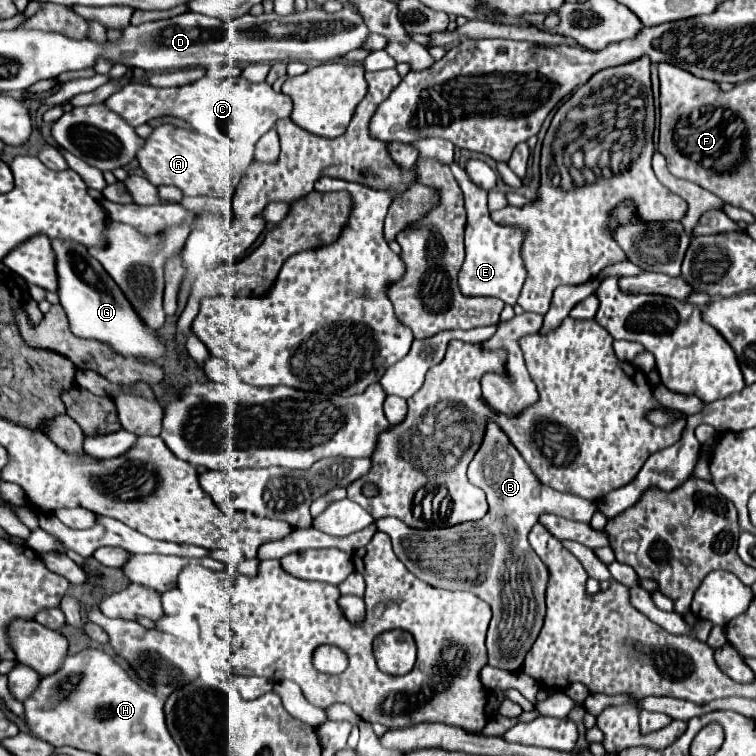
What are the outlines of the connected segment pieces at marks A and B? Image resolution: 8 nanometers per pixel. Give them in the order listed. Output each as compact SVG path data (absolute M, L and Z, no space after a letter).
M163 124L151 132L151 136L145 140L145 146L137 152L139 166L145 174L145 178L153 186L177 186L183 196L215 196L221 197L225 202L229 202L232 208L232 199L237 185L242 179L244 172L254 161L255 144L243 138L231 140L227 134L217 134L215 138L211 136L201 136L197 132L185 130L185 128L175 128L171 124Z
M489 418L481 448L471 460L467 474L475 486L485 490L489 500L489 512L481 520L449 528L417 530L409 528L399 518L383 518L377 526L389 534L393 552L419 580L437 588L469 590L485 600L493 610L487 630L487 664L511 672L521 670L525 654L531 650L543 626L545 586L549 580L545 564L527 542L527 534L539 516L546 513L589 522L597 504L541 484L509 442L507 434L495 424L495 418Z

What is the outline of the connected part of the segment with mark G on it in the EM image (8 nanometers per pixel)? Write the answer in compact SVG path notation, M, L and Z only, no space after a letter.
M59 238L51 240L51 246L55 254L57 294L61 298L61 306L67 312L73 334L77 334L79 338L107 342L115 352L123 356L135 356L153 362L165 354L165 344L157 340L157 332L149 330L141 322L141 318L133 312L131 304L125 300L113 278L93 256L89 256L85 246Z

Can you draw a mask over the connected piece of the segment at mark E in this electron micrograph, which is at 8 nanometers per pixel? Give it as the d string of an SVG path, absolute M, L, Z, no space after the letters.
M455 160L451 162L451 172L465 194L465 210L467 210L467 228L465 228L467 258L459 272L461 294L463 296L495 296L495 298L501 298L505 304L515 306L519 290L525 280L525 268L523 268L523 260L519 252L523 232L511 226L499 226L489 218L487 192L477 188Z

